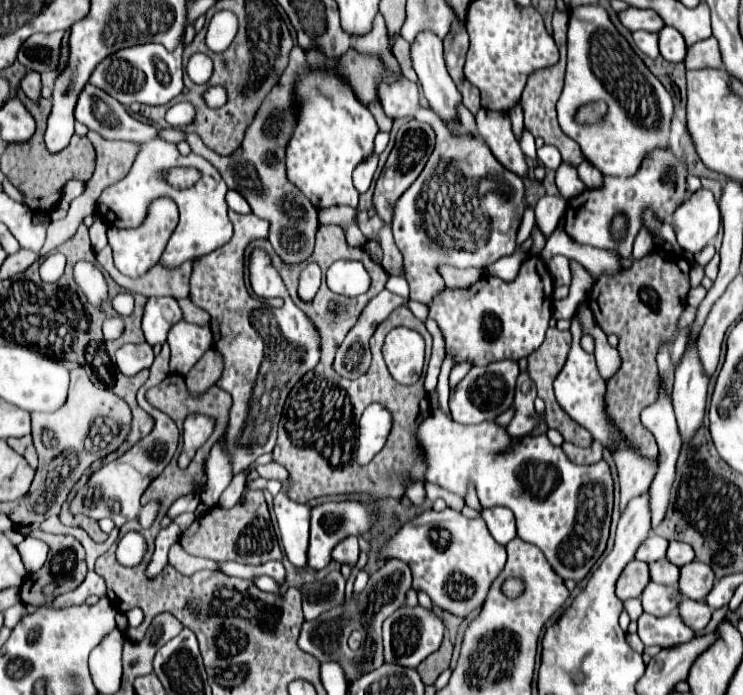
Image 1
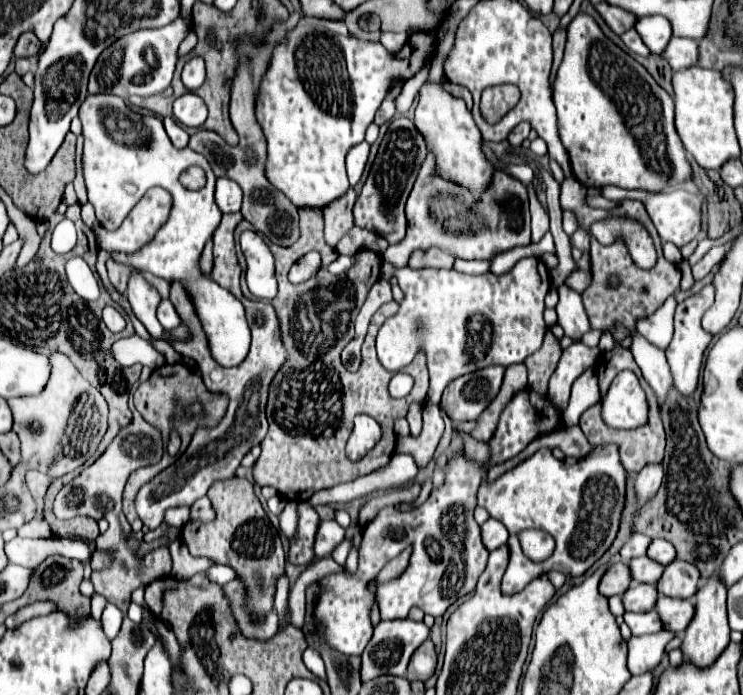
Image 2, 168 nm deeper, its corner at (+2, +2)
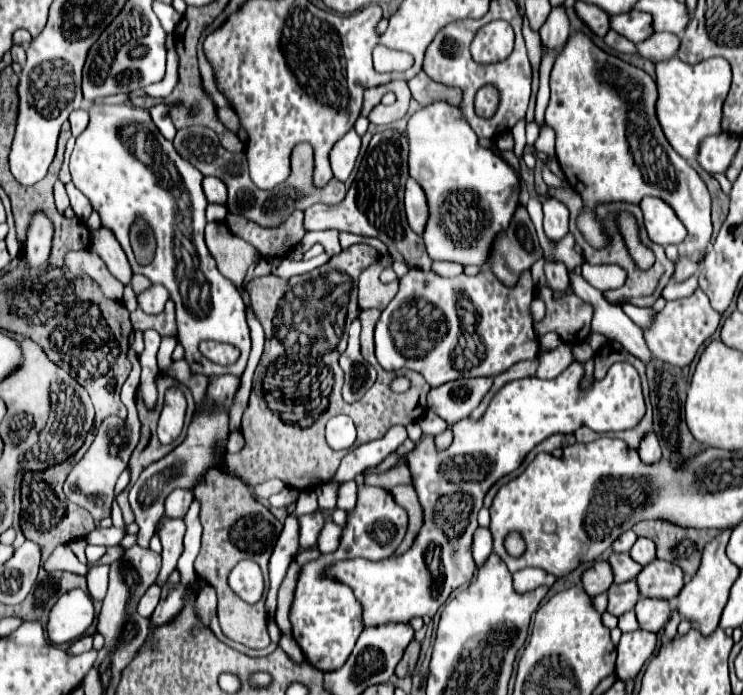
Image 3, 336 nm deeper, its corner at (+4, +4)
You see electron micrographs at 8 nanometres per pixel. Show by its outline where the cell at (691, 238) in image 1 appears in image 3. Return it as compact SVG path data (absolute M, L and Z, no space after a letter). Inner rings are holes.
M643 197L639 205L643 209L643 225L653 243L667 247L677 245L687 237L687 229L681 225L681 219L677 219L669 203L657 197Z

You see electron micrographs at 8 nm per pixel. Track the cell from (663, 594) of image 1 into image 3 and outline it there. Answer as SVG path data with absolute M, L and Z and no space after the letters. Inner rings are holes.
M635 579L621 583L621 585L611 585L607 595L609 595L607 611L617 615L617 617L621 613L633 611L633 605L637 605L637 601L641 599L641 593L637 593L637 581Z

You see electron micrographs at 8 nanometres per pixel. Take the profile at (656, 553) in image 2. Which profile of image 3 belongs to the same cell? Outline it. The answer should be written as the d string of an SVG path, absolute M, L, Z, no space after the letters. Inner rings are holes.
M639 537L631 549L631 557L641 565L649 565L657 557L657 547L647 537Z

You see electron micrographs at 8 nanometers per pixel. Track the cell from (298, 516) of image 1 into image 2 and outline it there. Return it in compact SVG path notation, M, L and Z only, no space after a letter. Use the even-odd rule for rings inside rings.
M287 503L285 511L283 511L281 517L279 517L279 521L281 521L281 531L283 531L289 539L293 539L293 535L295 535L295 515L297 515L297 503Z

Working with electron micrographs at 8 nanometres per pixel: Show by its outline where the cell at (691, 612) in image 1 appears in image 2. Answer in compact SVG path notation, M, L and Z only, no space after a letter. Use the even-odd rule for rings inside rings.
M659 595L655 609L667 631L683 633L693 615L693 601L691 599L667 599L667 597Z

